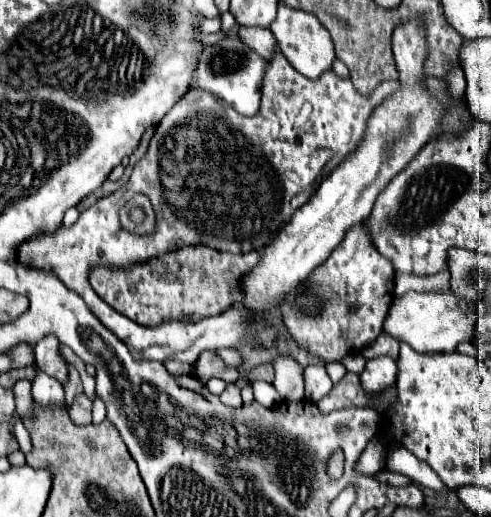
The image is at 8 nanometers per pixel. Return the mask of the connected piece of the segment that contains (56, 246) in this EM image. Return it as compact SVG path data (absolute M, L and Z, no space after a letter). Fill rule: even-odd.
M281 51L275 53L273 61L269 61L265 77L263 77L263 95L261 95L261 111L255 117L241 117L231 107L225 107L225 101L209 95L207 91L193 87L159 123L155 135L149 143L147 153L135 163L129 181L117 189L115 193L97 199L95 205L87 207L75 225L61 225L57 233L41 233L41 237L33 237L33 241L25 241L21 249L17 249L17 257L21 261L29 261L29 265L49 265L69 289L77 291L77 295L93 309L93 314L125 345L137 359L153 359L165 361L175 359L183 363L193 363L199 353L207 349L219 347L237 347L245 345L245 335L249 333L247 323L251 317L243 307L231 307L217 317L207 317L205 321L197 321L193 325L185 325L183 321L165 321L165 325L145 327L135 325L125 315L111 309L89 285L89 267L91 265L115 265L127 267L135 261L147 261L165 251L183 247L183 245L209 245L219 251L231 253L249 253L265 247L267 239L279 233L285 221L291 219L295 209L309 201L319 183L345 159L349 157L357 145L363 141L369 121L369 109L375 109L391 97L399 89L399 81L381 83L371 97L365 97L355 91L349 79L339 79L333 71L323 73L317 81L303 77L297 73ZM309 107L309 113L301 109ZM133 193L145 193L157 213L157 231L147 237L137 237L121 229L119 225L119 207L127 203Z

